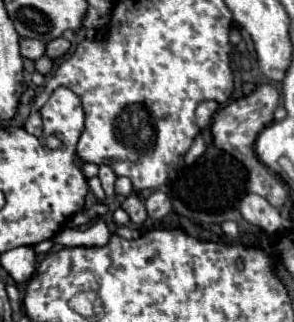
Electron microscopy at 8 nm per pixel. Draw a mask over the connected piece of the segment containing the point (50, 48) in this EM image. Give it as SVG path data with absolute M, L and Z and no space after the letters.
M57 38L57 40L53 40L53 42L47 44L47 52L45 52L45 54L47 54L51 60L57 60L57 58L61 58L67 50L69 50L69 42L67 42L65 38Z

